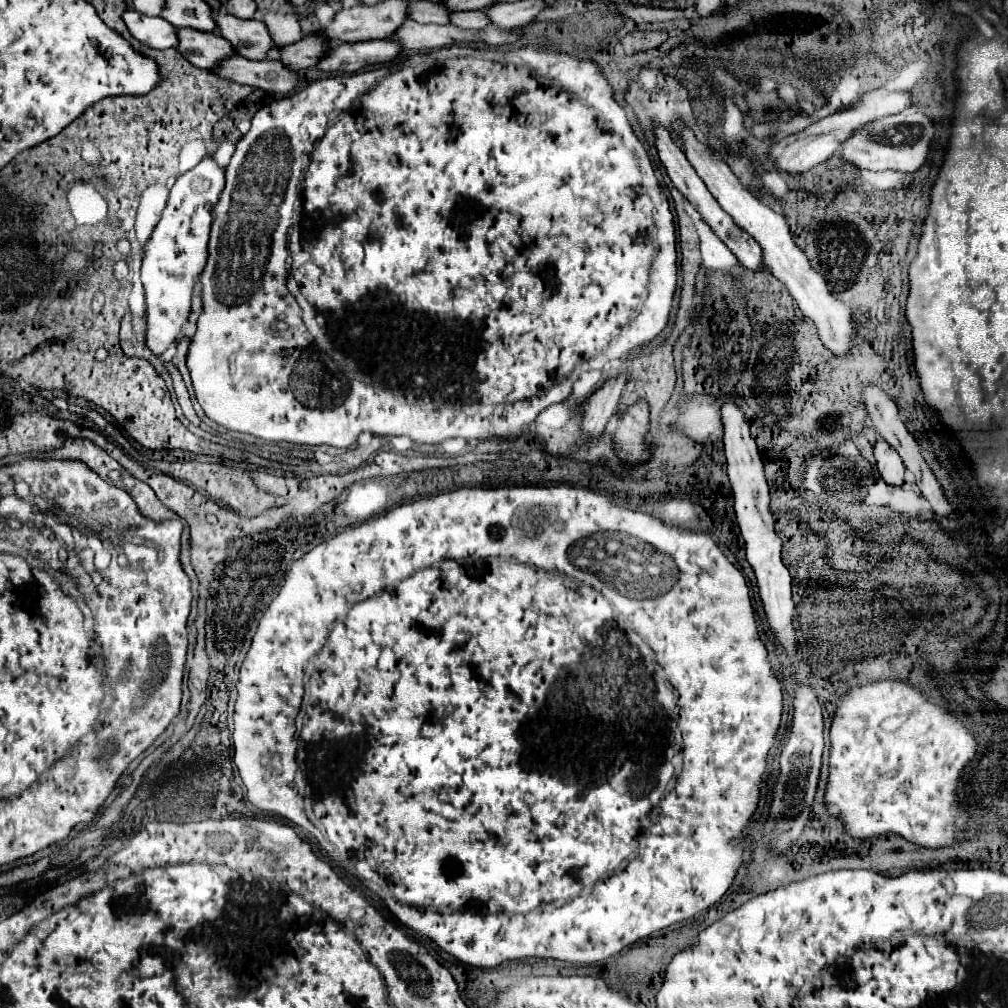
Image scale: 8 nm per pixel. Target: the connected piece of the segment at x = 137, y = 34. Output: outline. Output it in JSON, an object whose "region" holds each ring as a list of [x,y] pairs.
{"region":[[[127,9],[121,15],[121,19],[127,25],[131,37],[135,37],[137,41],[141,41],[147,47],[171,49],[177,45],[177,35],[175,35],[177,31],[173,29],[173,25],[169,25],[161,17],[149,17],[149,15],[141,15],[133,9]]]}

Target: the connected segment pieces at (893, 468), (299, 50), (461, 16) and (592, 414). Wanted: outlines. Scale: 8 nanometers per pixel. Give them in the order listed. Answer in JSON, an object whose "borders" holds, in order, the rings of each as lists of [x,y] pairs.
{"borders":[[[[877,441],[875,445],[875,459],[877,459],[877,471],[879,479],[885,481],[889,487],[903,487],[905,483],[905,465],[897,453],[893,453],[893,447],[887,441]]],[[[305,35],[301,41],[279,47],[279,61],[293,71],[301,71],[307,67],[315,67],[317,61],[321,59],[321,55],[327,49],[327,39],[323,39],[321,35]]],[[[457,11],[449,15],[449,25],[455,25],[459,29],[485,29],[489,25],[489,19],[481,11]]],[[[621,377],[607,379],[605,385],[601,389],[597,389],[587,399],[587,403],[583,405],[583,423],[581,423],[581,429],[589,437],[599,437],[603,433],[607,421],[617,411],[617,405],[619,405],[619,399],[621,399],[621,391],[623,391],[625,385],[611,385],[609,381],[621,381]]]]}

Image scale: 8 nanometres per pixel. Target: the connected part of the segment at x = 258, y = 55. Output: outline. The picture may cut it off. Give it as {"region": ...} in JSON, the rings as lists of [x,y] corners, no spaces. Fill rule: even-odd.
{"region":[[[213,11],[213,19],[217,23],[219,33],[233,45],[233,49],[237,49],[235,53],[243,57],[261,61],[275,47],[267,25],[257,19],[245,21],[233,15],[221,15],[217,11]]]}

